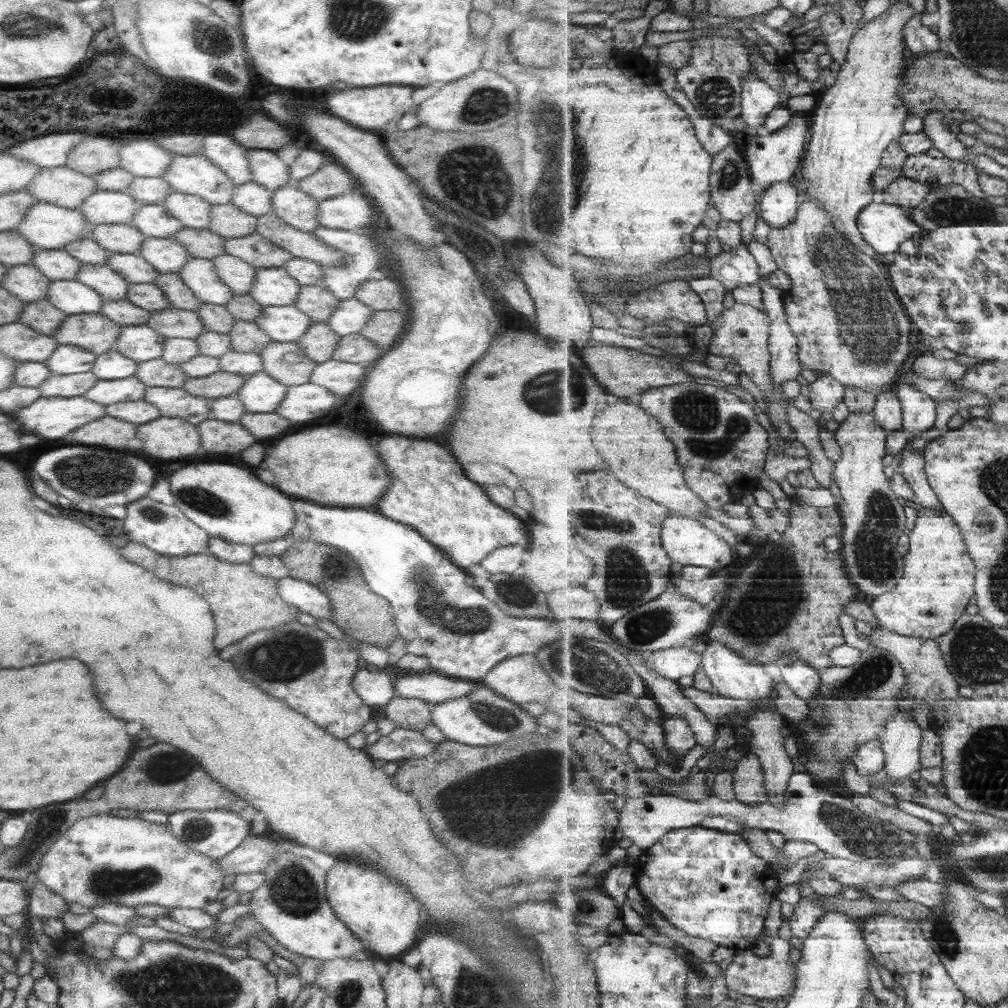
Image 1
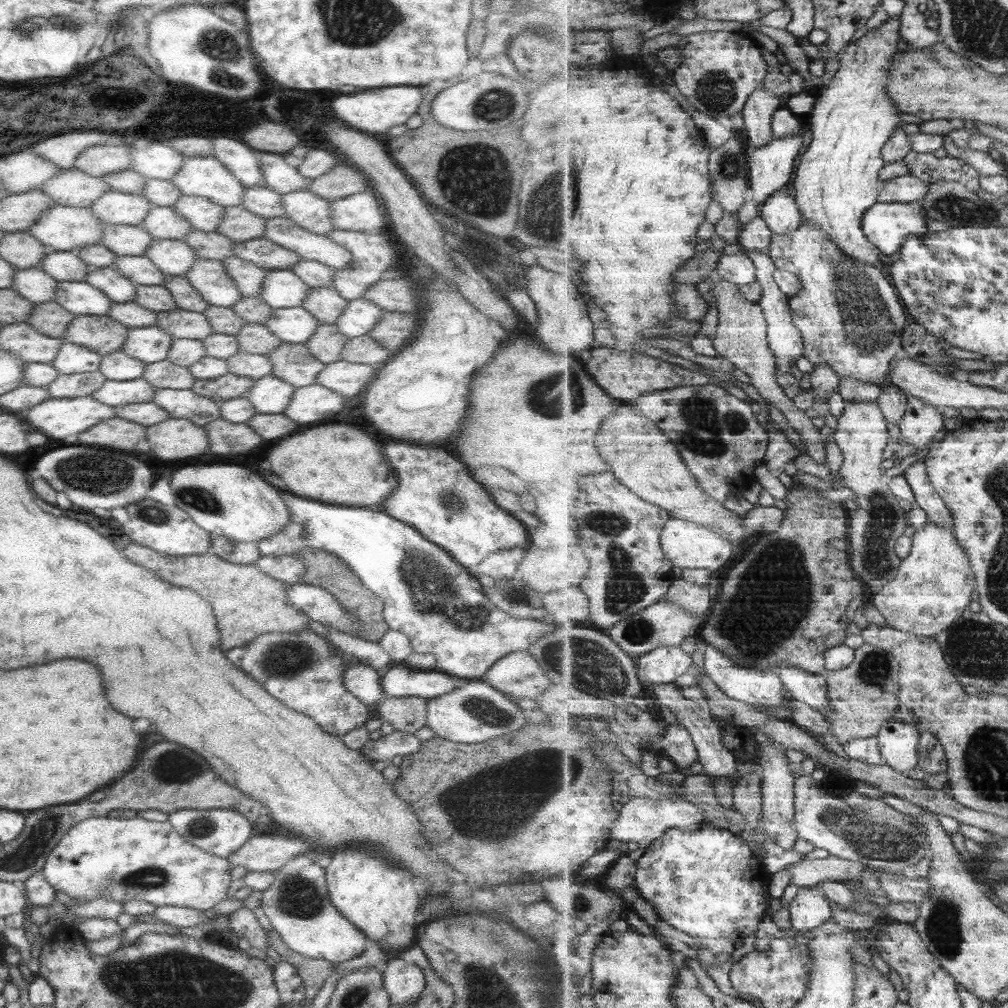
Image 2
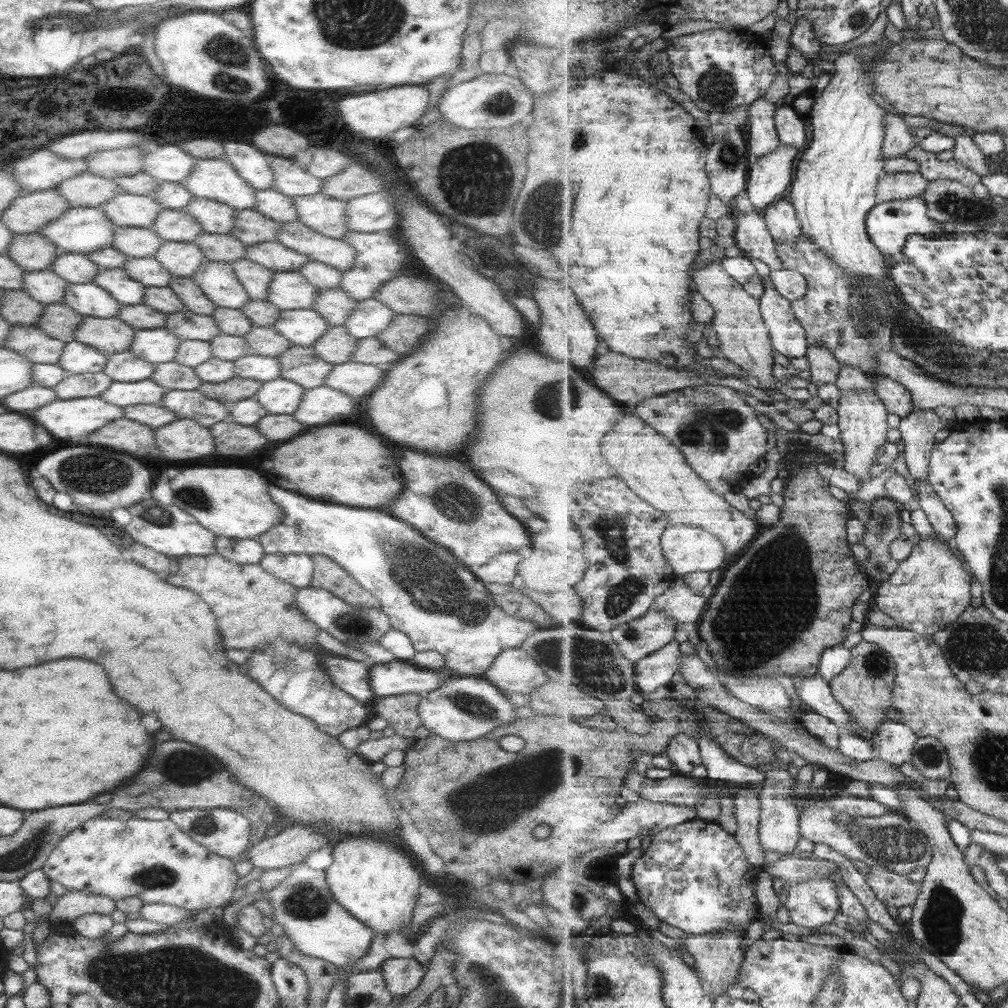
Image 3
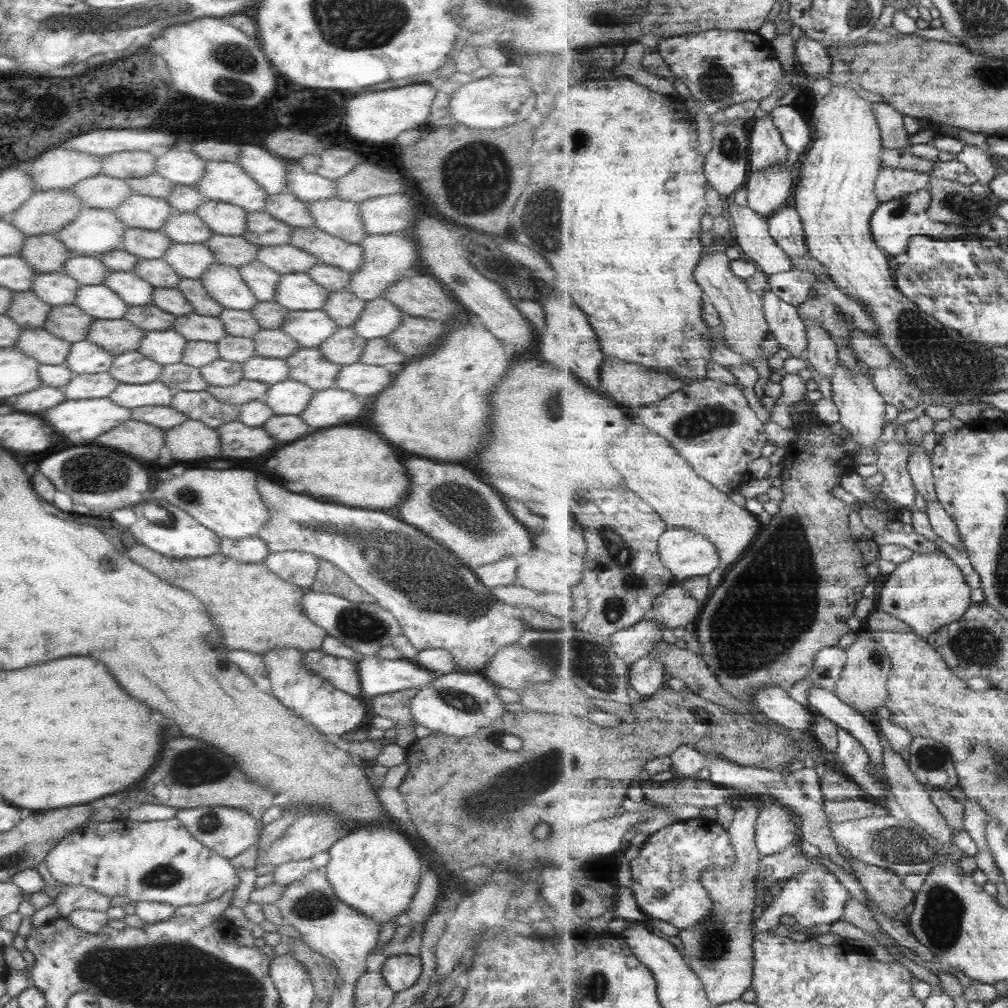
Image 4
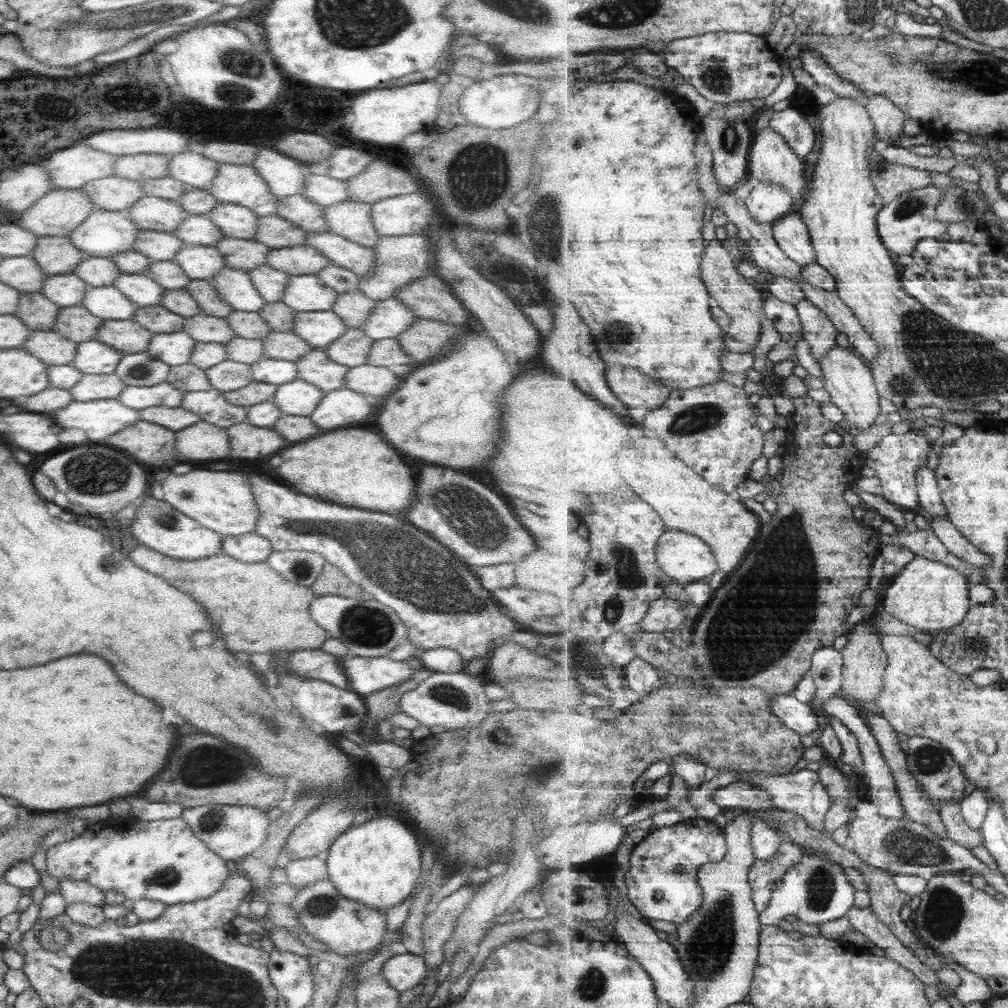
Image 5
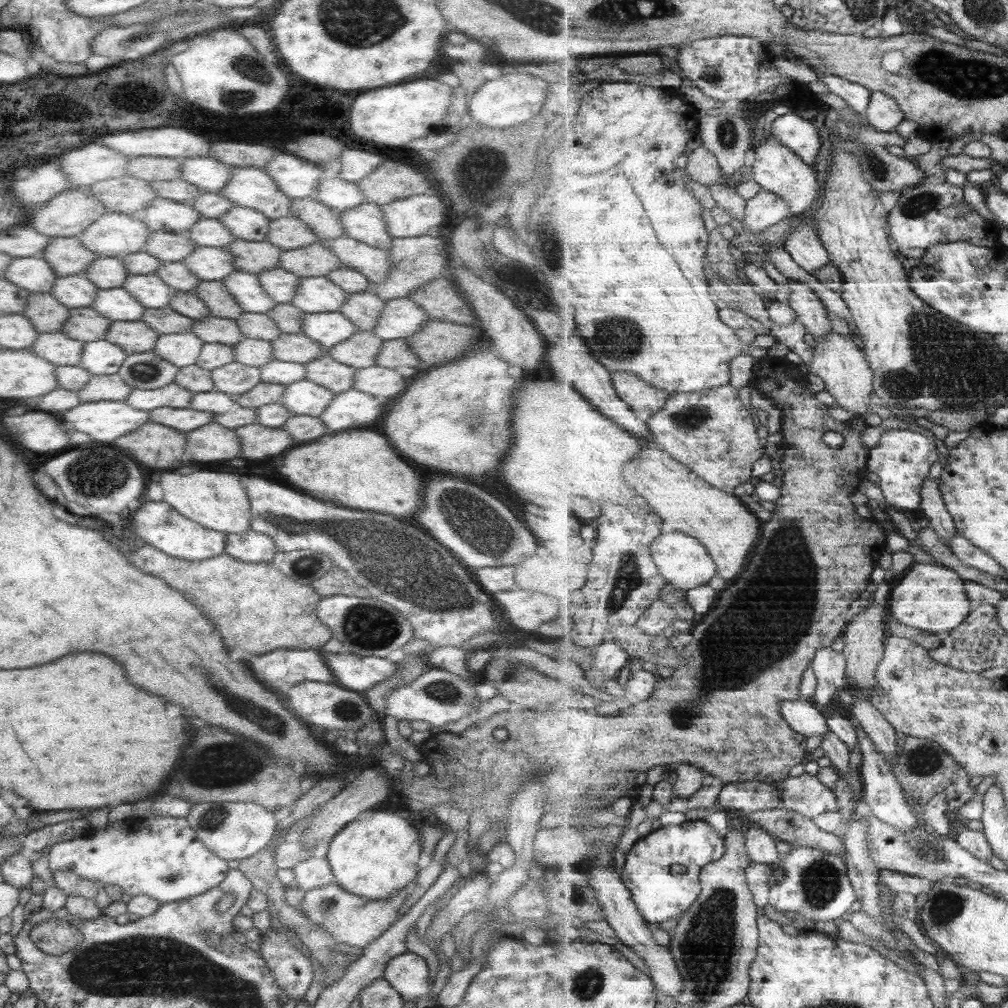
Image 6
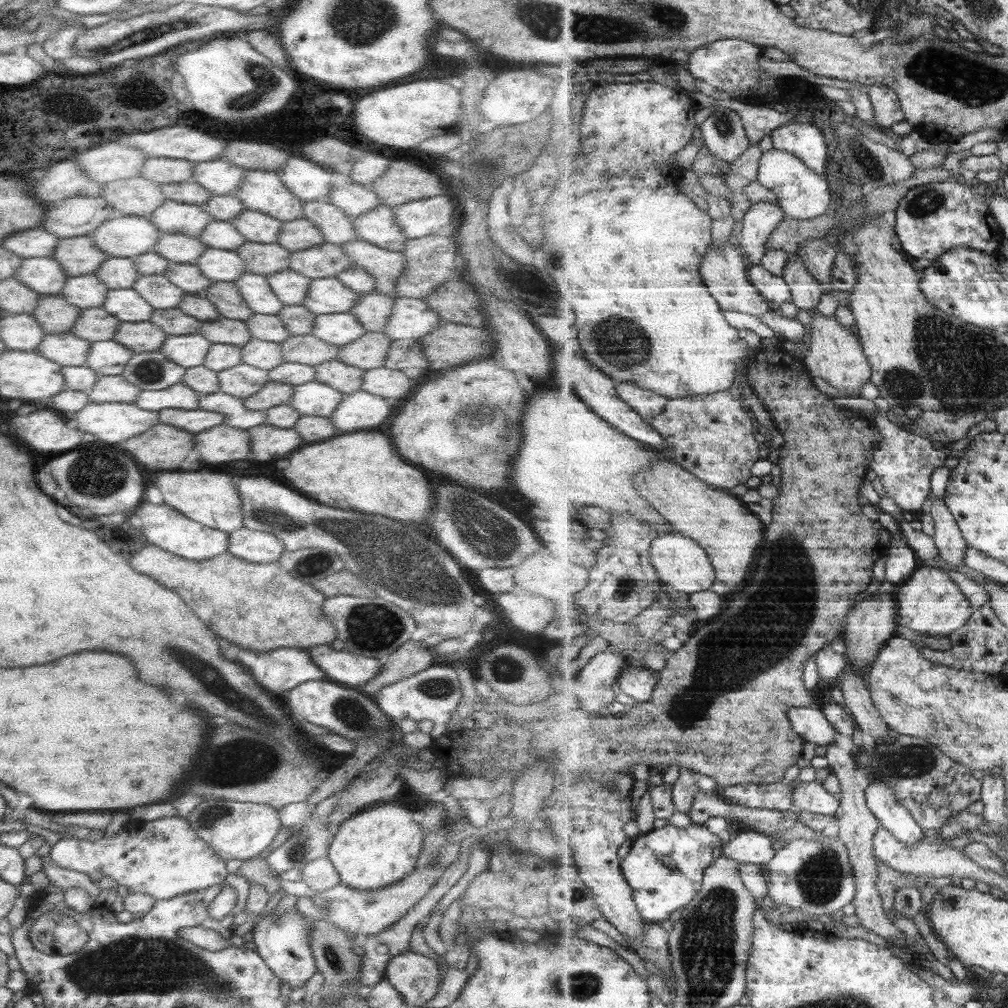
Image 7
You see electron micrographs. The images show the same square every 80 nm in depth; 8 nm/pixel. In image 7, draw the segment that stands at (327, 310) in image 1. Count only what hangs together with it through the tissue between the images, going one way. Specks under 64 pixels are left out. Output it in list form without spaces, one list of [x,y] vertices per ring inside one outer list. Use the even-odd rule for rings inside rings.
[[[380,293],[359,295],[359,300],[355,300],[348,313],[355,317],[365,331],[382,332],[392,303],[393,299]]]

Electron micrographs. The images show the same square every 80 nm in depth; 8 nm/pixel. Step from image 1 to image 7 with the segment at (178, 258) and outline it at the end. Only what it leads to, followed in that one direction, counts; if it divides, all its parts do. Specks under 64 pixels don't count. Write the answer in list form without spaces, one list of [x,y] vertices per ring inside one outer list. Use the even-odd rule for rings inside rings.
[[[208,248],[195,260],[195,267],[213,283],[231,283],[245,273],[243,262],[234,251]]]

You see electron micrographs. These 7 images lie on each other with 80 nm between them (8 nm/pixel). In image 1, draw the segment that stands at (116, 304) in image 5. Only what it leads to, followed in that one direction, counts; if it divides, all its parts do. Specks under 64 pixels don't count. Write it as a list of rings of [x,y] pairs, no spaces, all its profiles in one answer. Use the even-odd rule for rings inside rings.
[[[75,279],[49,281],[48,284],[45,300],[63,314],[97,313],[103,304],[97,292]]]

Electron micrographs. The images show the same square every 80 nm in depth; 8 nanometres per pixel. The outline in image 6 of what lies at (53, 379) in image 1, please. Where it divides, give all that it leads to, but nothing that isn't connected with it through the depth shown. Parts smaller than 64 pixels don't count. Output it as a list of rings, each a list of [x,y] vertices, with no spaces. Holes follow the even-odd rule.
[[[117,374],[90,375],[87,382],[76,393],[81,403],[123,401],[131,389]]]

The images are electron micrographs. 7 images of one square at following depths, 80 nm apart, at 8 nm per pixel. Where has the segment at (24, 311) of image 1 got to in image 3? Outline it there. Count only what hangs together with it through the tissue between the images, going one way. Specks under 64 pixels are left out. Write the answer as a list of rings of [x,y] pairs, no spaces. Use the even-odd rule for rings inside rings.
[[[62,303],[43,305],[43,308],[33,325],[49,338],[64,343],[73,341],[74,330],[83,316]]]

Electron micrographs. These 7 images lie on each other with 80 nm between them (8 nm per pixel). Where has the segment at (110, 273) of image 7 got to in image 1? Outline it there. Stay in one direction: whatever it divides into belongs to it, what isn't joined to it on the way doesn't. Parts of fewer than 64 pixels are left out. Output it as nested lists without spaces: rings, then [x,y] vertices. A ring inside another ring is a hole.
[[[62,249],[36,250],[31,258],[31,265],[49,281],[73,280],[81,266]]]

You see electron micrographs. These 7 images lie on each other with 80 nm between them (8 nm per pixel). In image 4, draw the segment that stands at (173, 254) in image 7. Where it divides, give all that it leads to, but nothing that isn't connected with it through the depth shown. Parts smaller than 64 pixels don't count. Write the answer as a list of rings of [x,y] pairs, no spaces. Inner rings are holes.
[[[125,227],[120,250],[133,255],[137,260],[157,260],[163,258],[169,246],[171,241],[160,231]]]

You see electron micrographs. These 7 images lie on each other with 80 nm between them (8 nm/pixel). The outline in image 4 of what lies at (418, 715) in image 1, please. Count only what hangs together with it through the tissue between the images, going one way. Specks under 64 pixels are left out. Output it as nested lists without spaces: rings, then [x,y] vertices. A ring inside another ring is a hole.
[[[416,689],[383,694],[371,698],[369,710],[374,716],[380,716],[382,719],[388,718],[393,721],[395,728],[395,744],[406,748],[411,745],[416,737],[413,734],[413,728],[416,722],[412,720],[411,714],[407,710],[407,701],[415,695]]]

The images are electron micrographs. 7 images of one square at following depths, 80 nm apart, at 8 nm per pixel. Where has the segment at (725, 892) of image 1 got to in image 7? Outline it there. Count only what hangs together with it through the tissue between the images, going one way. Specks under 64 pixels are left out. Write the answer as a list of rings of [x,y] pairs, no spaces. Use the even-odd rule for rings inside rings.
[[[691,823],[686,828],[665,825],[661,829],[638,835],[628,855],[622,860],[622,871],[634,888],[634,899],[647,923],[661,924],[675,910],[683,910],[702,891],[704,872],[724,855],[723,842],[707,826]],[[663,856],[670,856],[674,866],[667,867]]]

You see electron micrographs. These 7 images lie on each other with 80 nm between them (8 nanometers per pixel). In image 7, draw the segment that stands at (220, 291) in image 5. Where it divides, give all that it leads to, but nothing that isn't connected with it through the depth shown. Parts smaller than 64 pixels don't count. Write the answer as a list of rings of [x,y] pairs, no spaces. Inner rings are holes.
[[[243,273],[232,283],[245,301],[244,305],[255,314],[274,315],[282,307],[281,302],[271,293],[265,276]]]

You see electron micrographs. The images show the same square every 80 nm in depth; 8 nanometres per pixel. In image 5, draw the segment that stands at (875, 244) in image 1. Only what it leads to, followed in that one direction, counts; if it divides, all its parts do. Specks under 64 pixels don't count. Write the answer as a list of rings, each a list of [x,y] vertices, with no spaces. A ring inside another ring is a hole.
[[[935,185],[919,188],[896,197],[886,204],[879,212],[879,237],[883,244],[896,256],[907,255],[912,257],[915,248],[925,238],[935,238],[941,241],[970,241],[972,244],[989,244],[993,237],[989,236],[989,225],[979,221],[966,221],[963,223],[947,223],[939,221],[936,217],[936,208],[944,197],[944,190]]]

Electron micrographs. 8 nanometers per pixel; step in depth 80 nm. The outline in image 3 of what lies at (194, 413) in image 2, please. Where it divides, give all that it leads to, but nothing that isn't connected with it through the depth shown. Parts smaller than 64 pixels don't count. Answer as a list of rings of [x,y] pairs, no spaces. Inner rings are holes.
[[[197,389],[165,391],[160,405],[172,412],[177,419],[189,419],[205,428],[228,418],[227,404],[203,396]]]

